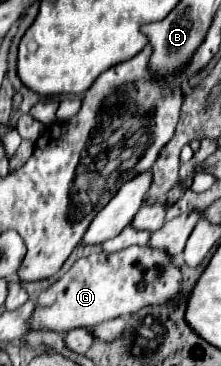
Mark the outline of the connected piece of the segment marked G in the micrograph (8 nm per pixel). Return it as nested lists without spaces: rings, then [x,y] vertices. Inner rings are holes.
[[[128,247],[118,253],[92,253],[78,259],[68,273],[44,289],[36,297],[28,331],[66,333],[78,327],[94,327],[98,323],[128,317],[146,305],[172,301],[182,285],[180,269],[164,251],[152,247]]]

